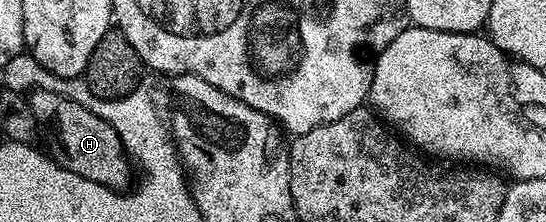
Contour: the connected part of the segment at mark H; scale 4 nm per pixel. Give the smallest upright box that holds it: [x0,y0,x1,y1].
[29,86,133,190]

